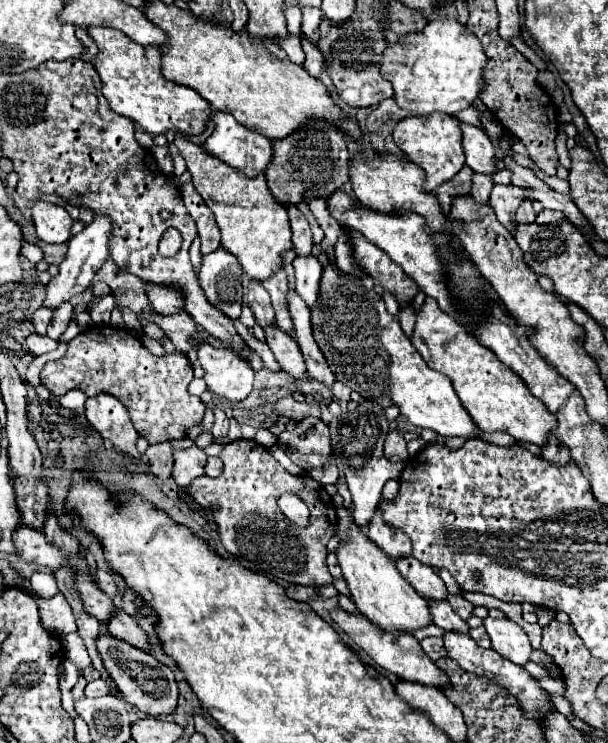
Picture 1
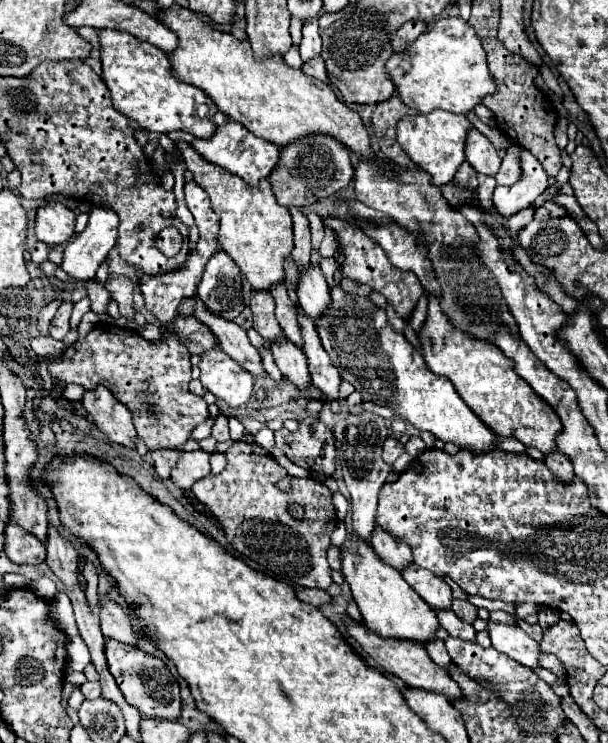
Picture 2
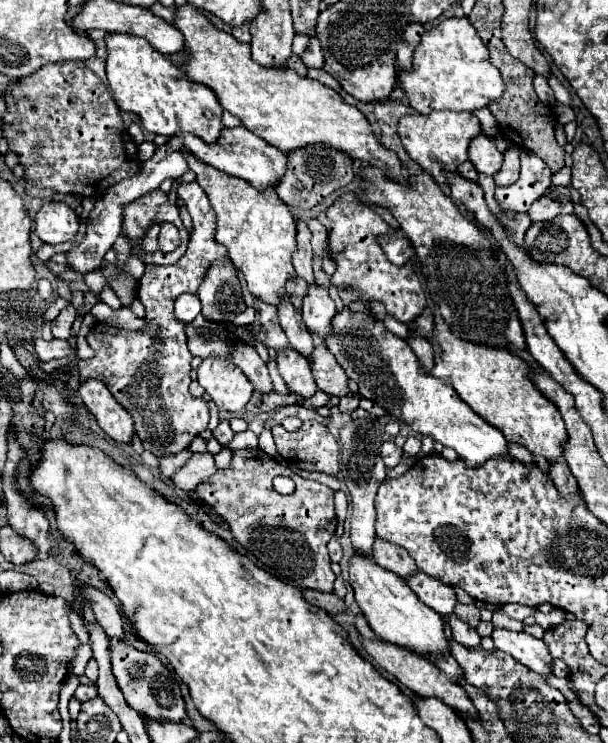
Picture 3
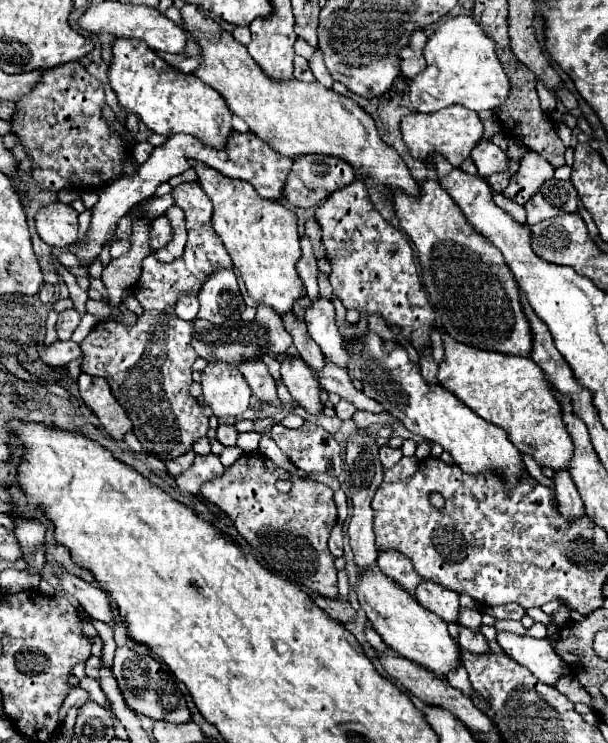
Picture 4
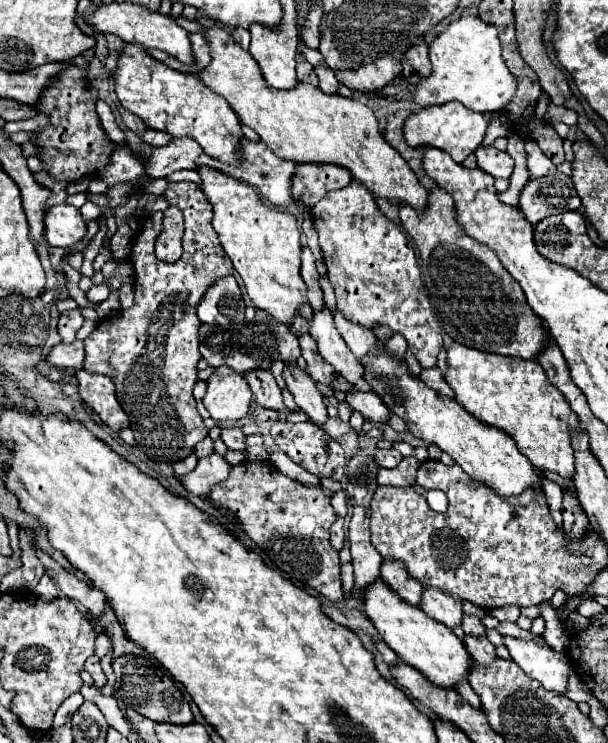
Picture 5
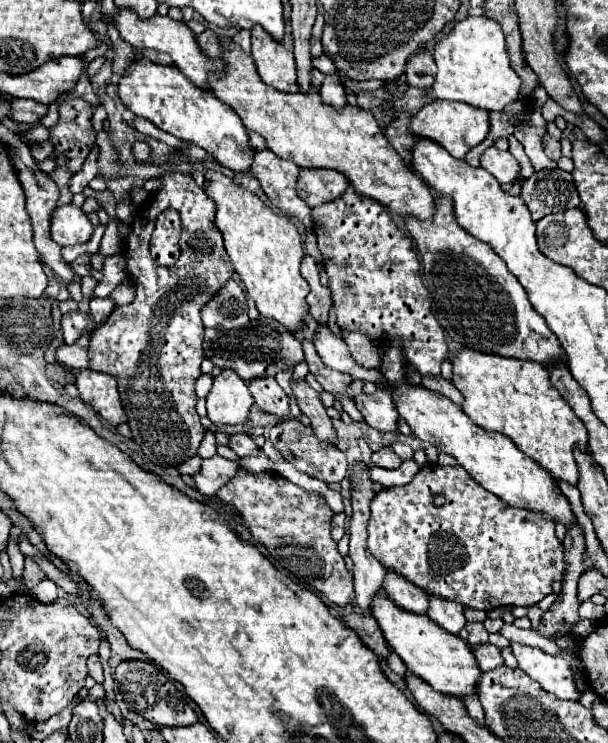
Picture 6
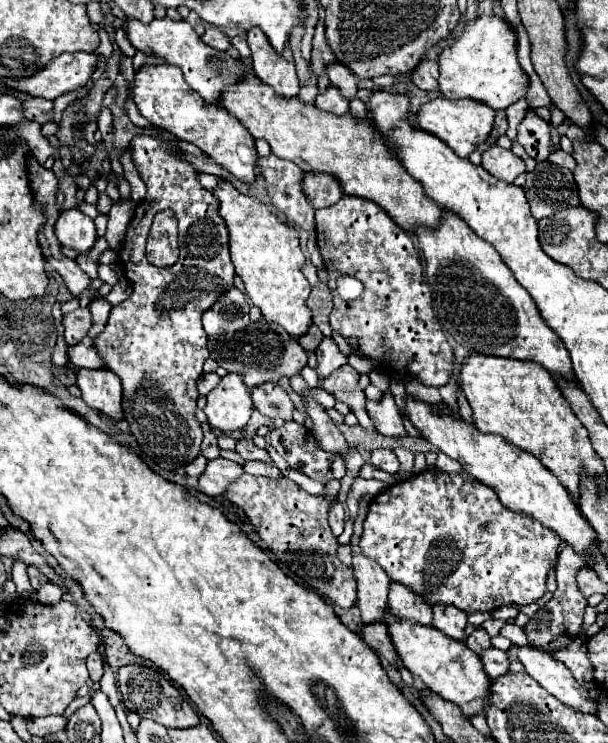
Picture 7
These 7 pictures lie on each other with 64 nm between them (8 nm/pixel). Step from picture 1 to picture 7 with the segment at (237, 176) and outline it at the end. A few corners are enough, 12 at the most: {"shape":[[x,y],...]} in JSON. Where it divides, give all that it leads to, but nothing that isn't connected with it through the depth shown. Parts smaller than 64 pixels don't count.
{"shape":[[220,182],[230,256],[264,320],[312,326],[298,232]]}

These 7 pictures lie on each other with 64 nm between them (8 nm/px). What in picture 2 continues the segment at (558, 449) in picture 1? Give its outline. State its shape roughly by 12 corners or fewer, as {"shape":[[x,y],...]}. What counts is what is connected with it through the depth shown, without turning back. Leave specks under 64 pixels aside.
{"shape":[[560,452],[546,456],[544,464],[570,484],[574,470],[570,460]]}

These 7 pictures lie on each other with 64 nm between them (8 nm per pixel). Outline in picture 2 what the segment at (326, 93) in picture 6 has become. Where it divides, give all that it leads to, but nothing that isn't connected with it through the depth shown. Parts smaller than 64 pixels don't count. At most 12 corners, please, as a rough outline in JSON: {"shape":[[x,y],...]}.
{"shape":[[318,18],[302,28],[300,56],[304,62],[320,56]]}

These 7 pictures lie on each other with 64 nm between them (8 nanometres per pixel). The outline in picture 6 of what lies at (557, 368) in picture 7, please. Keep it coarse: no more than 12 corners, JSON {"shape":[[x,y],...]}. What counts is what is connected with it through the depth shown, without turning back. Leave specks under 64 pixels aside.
{"shape":[[450,198],[408,218],[432,312],[486,354],[566,362],[504,260]]}

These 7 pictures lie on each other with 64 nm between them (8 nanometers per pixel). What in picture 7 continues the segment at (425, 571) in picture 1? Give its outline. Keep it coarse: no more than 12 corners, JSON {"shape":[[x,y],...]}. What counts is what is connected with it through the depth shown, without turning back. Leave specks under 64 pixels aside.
{"shape":[[434,606],[434,628],[464,640],[468,614],[454,606]]}

